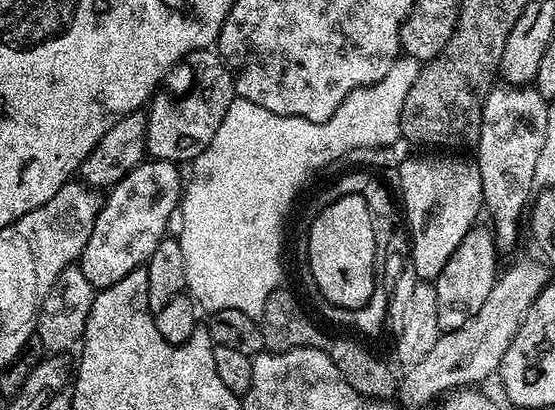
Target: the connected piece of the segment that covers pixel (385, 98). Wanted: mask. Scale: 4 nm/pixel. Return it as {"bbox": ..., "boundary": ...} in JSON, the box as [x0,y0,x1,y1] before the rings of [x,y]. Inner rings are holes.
{"bbox":[179,56,422,317],"boundary":[[[398,56],[391,70],[387,70],[379,82],[347,94],[339,110],[335,110],[327,122],[318,124],[307,118],[271,114],[271,110],[263,110],[263,106],[255,106],[255,102],[233,99],[231,106],[227,106],[227,118],[219,122],[219,130],[215,130],[215,138],[211,138],[207,150],[192,160],[190,168],[193,169],[187,172],[179,205],[179,239],[183,246],[183,263],[187,266],[185,287],[188,295],[206,313],[243,310],[243,314],[260,317],[263,302],[267,302],[269,295],[283,284],[281,227],[297,191],[312,172],[327,167],[332,160],[340,161],[351,150],[359,150],[359,146],[396,145],[401,136],[403,102],[407,90],[411,90],[415,78],[421,73],[421,65],[422,61],[410,56]]]}

